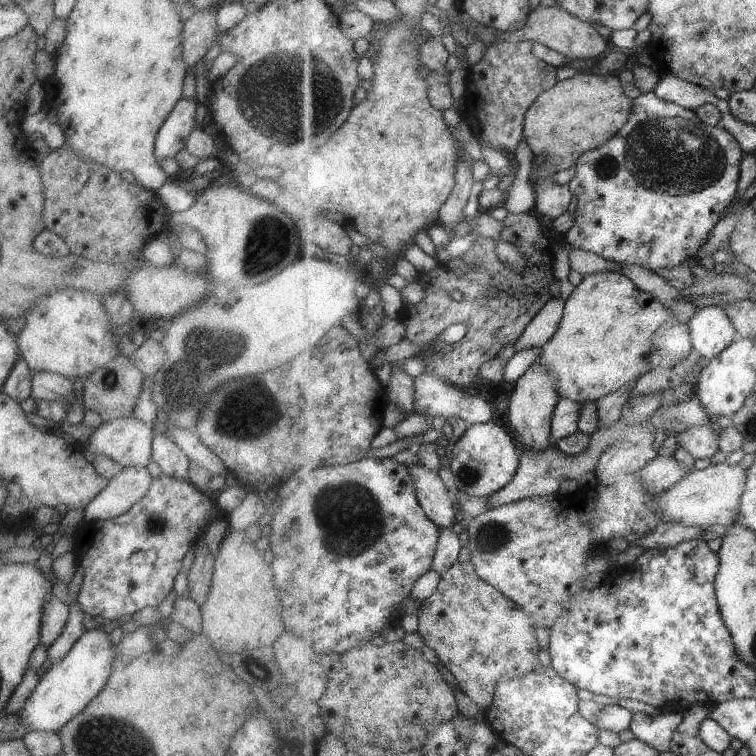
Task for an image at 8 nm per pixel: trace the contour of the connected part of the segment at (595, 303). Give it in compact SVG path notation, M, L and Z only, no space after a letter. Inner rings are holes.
M606 271L588 275L568 299L560 330L544 346L540 362L557 374L559 391L564 399L583 404L598 402L626 386L635 389L640 379L656 368L655 351L660 332L672 322L674 316L672 309L652 293L640 289L624 273Z

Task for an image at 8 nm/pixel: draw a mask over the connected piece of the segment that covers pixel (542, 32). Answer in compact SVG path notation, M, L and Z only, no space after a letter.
M538 3L531 9L531 15L527 20L528 28L520 30L520 40L529 40L529 43L536 40L536 43L542 43L550 48L560 51L572 60L579 58L597 58L604 57L611 45L610 39L604 38L598 28L580 17L574 16L571 12L564 10L557 5L554 7Z

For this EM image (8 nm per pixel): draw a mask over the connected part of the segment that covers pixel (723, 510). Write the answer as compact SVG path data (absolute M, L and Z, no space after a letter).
M726 462L711 465L699 471L695 470L675 487L656 496L661 502L661 513L665 514L666 522L681 522L687 526L711 527L714 525L726 525L730 527L738 522L745 486L749 478L748 473L749 468L742 468L742 466L732 465Z

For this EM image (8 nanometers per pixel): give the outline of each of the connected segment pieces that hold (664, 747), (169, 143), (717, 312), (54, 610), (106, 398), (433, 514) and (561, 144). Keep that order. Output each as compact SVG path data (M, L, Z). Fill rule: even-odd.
M638 711L635 713L631 730L638 739L652 744L661 753L670 753L676 731L684 724L685 716L683 712L651 715Z
M184 96L176 103L155 138L155 155L158 160L175 157L185 148L189 134L196 128L197 108L195 100Z
M708 305L691 318L696 348L708 362L738 342L741 335L723 305Z
M51 595L44 605L41 618L41 643L51 647L52 643L62 634L70 616L69 606Z
M120 353L115 356L115 359L97 368L83 380L83 405L86 410L94 410L100 414L104 422L113 418L130 417L142 390L144 377L132 359Z
M422 464L410 465L410 469L416 476L417 493L428 516L442 530L448 527L457 528L458 510L442 476Z
M578 73L558 81L556 86L540 94L525 124L525 137L536 156L548 156L539 175L553 176L566 168L576 167L583 154L600 148L619 134L630 120L634 107L635 102L626 96L619 76Z

